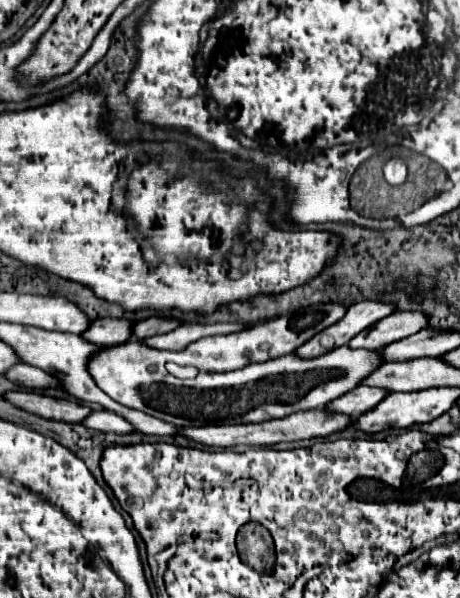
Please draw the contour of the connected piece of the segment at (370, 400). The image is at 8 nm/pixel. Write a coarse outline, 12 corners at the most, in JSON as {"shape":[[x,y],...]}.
{"shape":[[359,385],[327,409],[361,417],[389,395],[387,389]]}

